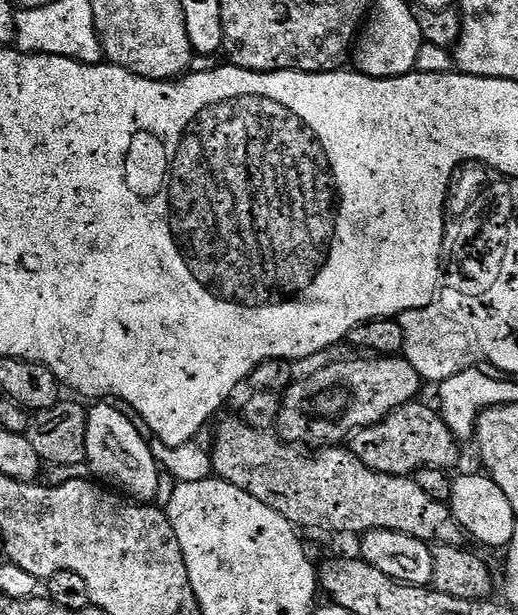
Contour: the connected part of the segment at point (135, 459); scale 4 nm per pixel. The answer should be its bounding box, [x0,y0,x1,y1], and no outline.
[85,402,160,503]

